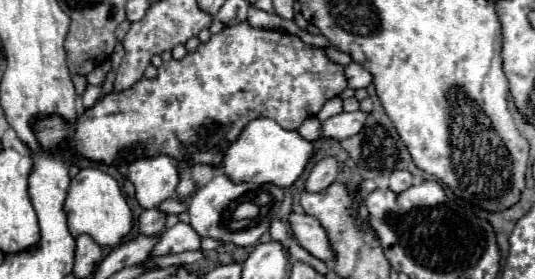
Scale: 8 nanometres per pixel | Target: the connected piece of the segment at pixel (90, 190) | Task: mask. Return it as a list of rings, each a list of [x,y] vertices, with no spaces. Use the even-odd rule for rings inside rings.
[[[98,168],[80,170],[70,182],[70,194],[66,194],[66,216],[70,218],[70,234],[90,234],[98,246],[118,246],[120,240],[132,230],[132,210],[112,176]]]

